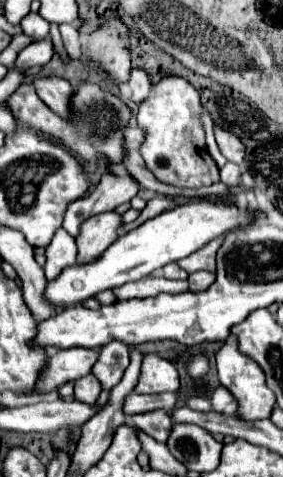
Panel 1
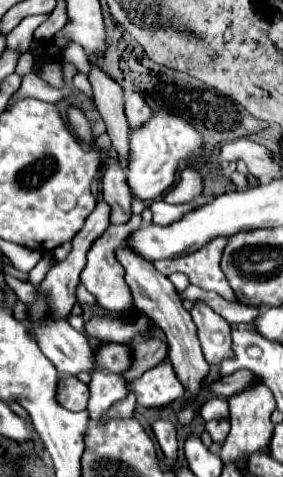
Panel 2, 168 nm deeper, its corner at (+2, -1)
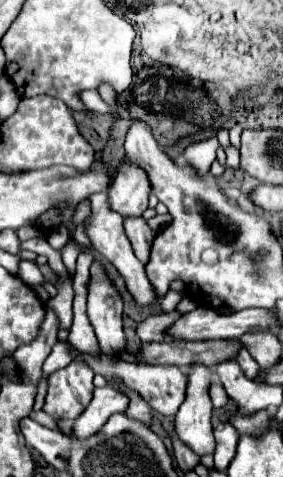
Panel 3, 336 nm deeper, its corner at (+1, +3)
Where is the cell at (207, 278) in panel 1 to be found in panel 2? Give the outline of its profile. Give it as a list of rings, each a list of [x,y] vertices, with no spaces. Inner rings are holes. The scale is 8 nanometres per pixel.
[[[195,302],[195,308],[191,310],[191,316],[197,324],[201,348],[203,348],[205,360],[209,364],[221,364],[225,358],[233,356],[231,324],[225,318],[221,318],[217,312],[213,312],[203,302]]]

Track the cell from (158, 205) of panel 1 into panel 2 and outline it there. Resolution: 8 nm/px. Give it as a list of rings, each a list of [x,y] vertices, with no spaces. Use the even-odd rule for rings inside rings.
[[[187,166],[179,174],[177,186],[165,194],[165,202],[169,204],[181,204],[181,202],[191,202],[197,200],[203,192],[203,176],[195,166]]]

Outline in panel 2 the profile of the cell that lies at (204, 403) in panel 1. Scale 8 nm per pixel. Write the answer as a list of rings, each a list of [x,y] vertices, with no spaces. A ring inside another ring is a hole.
[[[211,398],[201,406],[201,416],[205,420],[229,420],[229,404],[225,398]]]

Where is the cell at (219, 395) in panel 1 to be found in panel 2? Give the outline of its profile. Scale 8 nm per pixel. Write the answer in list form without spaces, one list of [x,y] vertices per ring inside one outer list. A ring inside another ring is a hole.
[[[211,420],[211,422],[207,422],[205,430],[209,432],[209,436],[211,436],[213,442],[223,444],[223,442],[225,442],[225,436],[229,434],[229,422],[223,422],[223,420]]]

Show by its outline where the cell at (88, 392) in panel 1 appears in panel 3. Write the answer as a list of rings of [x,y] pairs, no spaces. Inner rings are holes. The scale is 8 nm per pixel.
[[[72,362],[50,374],[44,412],[62,420],[76,420],[92,398],[92,378],[94,372],[90,372],[90,368],[82,362]]]

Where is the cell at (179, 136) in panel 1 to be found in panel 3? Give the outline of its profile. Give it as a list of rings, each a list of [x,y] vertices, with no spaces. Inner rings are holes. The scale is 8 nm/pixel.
[[[124,158],[124,162],[118,166],[118,172],[114,174],[108,196],[110,206],[118,214],[140,216],[148,208],[150,180],[146,180],[146,174],[140,172],[138,164],[134,164],[130,158]]]

